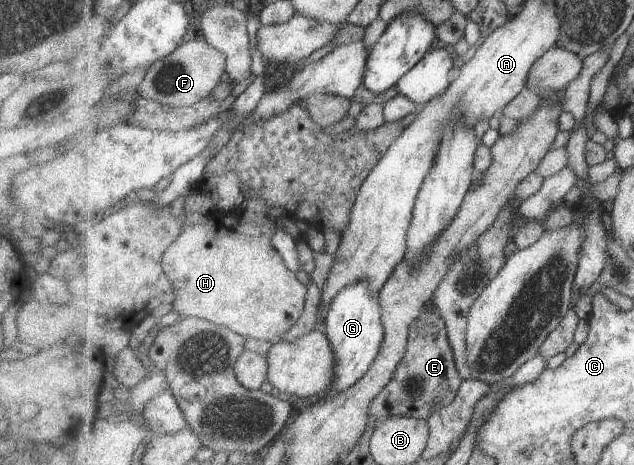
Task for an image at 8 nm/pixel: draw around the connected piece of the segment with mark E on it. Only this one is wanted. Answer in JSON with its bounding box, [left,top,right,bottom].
[370,311,463,426]

